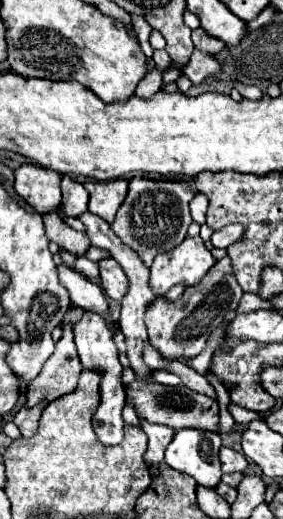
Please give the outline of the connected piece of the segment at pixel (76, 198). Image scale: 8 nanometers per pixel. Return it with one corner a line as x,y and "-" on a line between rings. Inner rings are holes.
65,176
61,180
61,190
63,190
63,202
61,202
63,214
71,216
71,218
81,216
87,210
87,202
89,202
89,194
83,188
83,184

